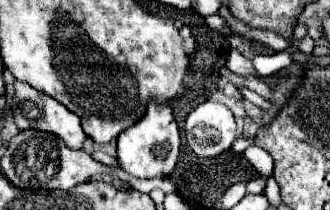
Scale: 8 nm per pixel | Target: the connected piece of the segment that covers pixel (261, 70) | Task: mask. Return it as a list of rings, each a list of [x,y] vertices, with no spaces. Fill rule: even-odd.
[[[288,47],[286,51],[278,53],[278,55],[256,55],[252,59],[256,77],[270,77],[272,73],[288,67],[292,63],[292,51],[296,51],[296,47]]]

